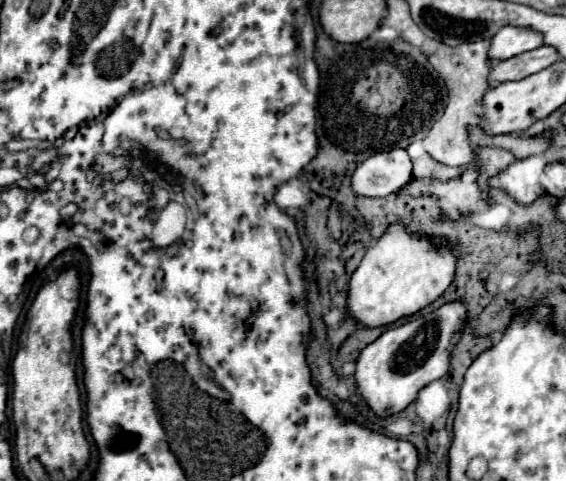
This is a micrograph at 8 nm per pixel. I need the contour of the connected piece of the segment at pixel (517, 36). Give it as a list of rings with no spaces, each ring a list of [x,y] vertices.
[[[502,27],[490,41],[488,59],[490,61],[504,61],[510,57],[516,57],[520,53],[532,51],[542,45],[542,35],[532,29],[522,27]]]

